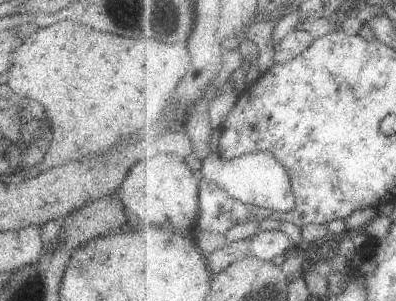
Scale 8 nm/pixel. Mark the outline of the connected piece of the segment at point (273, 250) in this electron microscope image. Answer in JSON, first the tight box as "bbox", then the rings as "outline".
{"bbox":[251,230,296,260],"outline":[[[261,230],[251,240],[254,241],[251,255],[264,260],[281,257],[296,248],[293,239],[282,230]]]}

